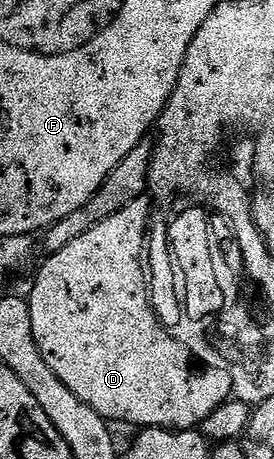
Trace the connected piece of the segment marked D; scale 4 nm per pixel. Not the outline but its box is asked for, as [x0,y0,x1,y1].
[27,197,232,431]

